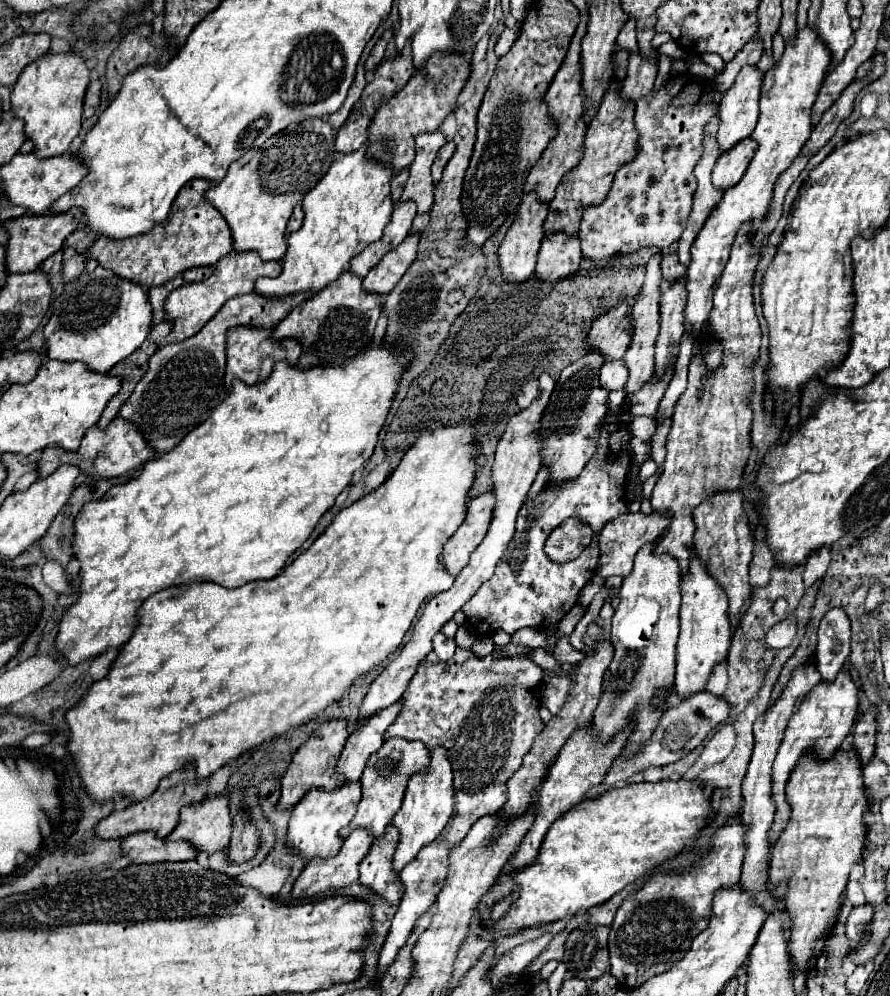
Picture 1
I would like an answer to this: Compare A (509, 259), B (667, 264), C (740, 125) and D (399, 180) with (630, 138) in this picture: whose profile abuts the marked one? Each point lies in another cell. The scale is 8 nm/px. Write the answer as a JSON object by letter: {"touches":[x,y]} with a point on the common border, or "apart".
{"A":{"touches":[544,221]},"B":"apart","C":"apart","D":"apart"}

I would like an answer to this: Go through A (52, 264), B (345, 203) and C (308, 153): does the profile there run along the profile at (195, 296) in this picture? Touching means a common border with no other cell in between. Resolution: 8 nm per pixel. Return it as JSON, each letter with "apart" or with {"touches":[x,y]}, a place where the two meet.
{"A":"apart","B":{"touches":[268,276]},"C":{"touches":[257,255]}}

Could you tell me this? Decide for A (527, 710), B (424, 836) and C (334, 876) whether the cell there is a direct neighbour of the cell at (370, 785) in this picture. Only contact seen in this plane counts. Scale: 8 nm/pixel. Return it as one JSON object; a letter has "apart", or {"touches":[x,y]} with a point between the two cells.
{"A":{"touches":[411,740]},"B":{"touches":[406,786]},"C":{"touches":[362,829]}}

